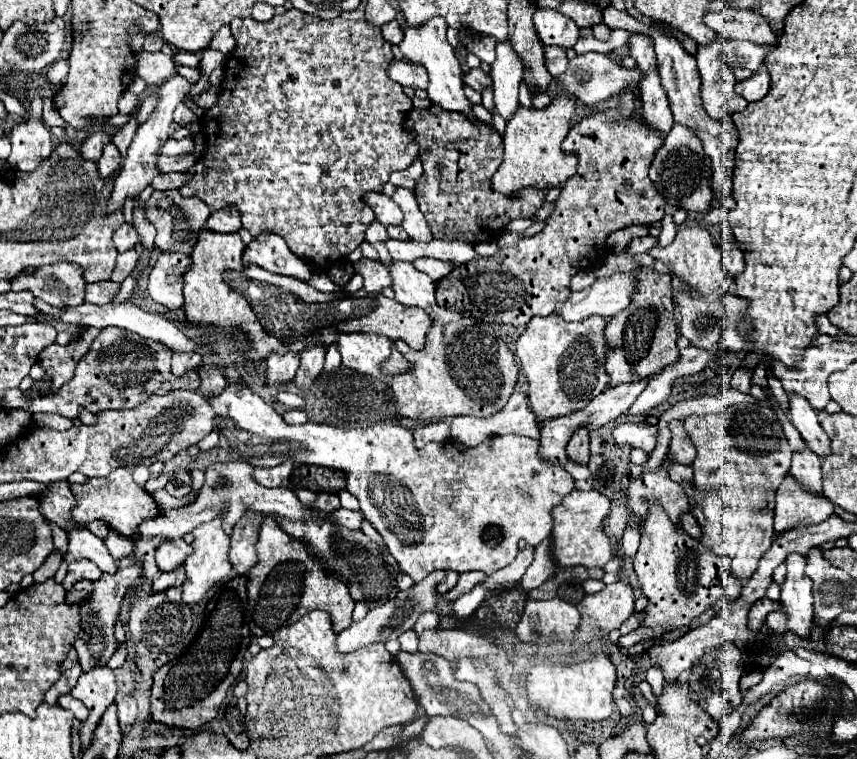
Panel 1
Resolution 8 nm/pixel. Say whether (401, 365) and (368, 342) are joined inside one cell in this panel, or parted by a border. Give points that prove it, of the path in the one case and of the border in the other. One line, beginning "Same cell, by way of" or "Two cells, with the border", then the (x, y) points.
Two cells, with the border (385, 378), (383, 374), (381, 374), (381, 362), (383, 360), (386, 360), (391, 355), (393, 348)

